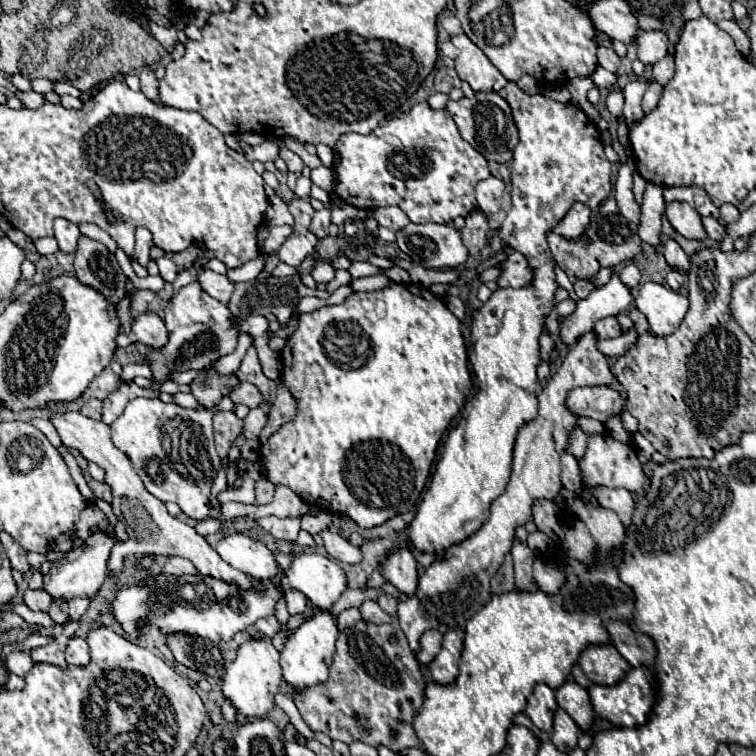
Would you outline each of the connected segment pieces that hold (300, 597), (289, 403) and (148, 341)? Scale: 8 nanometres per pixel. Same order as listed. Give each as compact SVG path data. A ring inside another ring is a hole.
M294 588L288 590L288 594L286 594L286 604L288 604L288 612L290 612L290 616L308 610L308 600L306 600L306 596L304 596L302 592L294 590Z
M282 378L276 380L276 402L270 406L268 422L260 432L260 442L264 444L272 434L280 430L286 422L292 422L296 416L296 398L290 392L290 388L284 384Z
M142 314L134 320L130 334L116 336L116 348L126 348L130 344L144 344L150 348L162 348L168 342L168 330L158 314Z

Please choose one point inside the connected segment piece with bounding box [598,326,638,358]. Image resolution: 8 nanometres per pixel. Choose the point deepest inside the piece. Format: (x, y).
(616, 347)

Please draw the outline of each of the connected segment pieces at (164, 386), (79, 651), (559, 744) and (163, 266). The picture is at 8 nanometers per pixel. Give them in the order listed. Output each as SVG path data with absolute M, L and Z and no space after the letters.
M155 380L152 381L152 388L160 390L161 392L165 392L166 394L176 394L176 392L188 392L190 388L188 386L180 386L180 384L176 384L176 382L157 382Z
M72 640L66 646L66 662L74 664L74 666L86 666L90 662L90 654L88 654L88 644L86 640Z
M562 708L554 716L552 742L560 752L570 752L578 744L578 726L574 724L574 720Z
M158 258L156 264L160 268L160 276L164 278L164 282L174 282L174 278L178 274L178 266L170 258Z

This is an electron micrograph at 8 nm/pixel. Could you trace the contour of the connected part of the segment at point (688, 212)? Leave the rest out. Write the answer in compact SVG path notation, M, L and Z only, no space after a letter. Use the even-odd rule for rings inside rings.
M666 204L666 216L672 228L686 236L688 240L704 240L706 230L702 226L702 216L690 208L690 204Z

